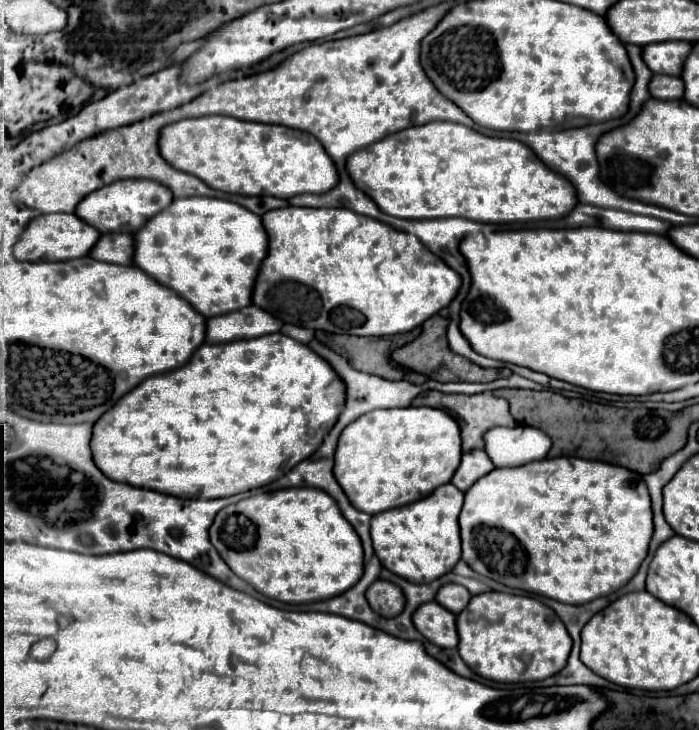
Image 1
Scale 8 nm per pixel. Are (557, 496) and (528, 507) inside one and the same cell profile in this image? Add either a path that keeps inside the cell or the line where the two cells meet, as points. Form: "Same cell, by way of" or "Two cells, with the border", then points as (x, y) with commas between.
Same cell, by way of (543, 506)

